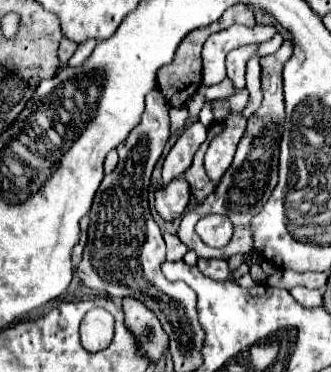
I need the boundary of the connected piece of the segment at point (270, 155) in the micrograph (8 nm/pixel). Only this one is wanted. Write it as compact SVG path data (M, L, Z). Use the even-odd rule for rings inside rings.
M284 40L284 44L280 46L278 52L264 56L260 60L262 64L262 104L258 108L256 114L252 114L248 118L248 128L238 144L236 156L232 166L228 168L226 176L222 176L218 188L214 190L214 194L210 194L202 204L196 204L192 210L188 210L180 222L178 228L178 238L190 248L194 250L198 256L202 258L220 258L220 260L228 260L232 254L248 254L252 250L252 236L250 236L250 220L252 216L256 216L264 202L268 200L270 192L274 190L276 182L278 182L278 148L280 148L280 140L282 140L282 126L284 126L284 94L282 94L282 66L288 62L288 58L292 56L292 42ZM206 214L224 214L232 220L234 224L234 236L230 240L228 246L214 250L210 246L206 246L200 236L196 234L194 226L200 218L204 218Z

